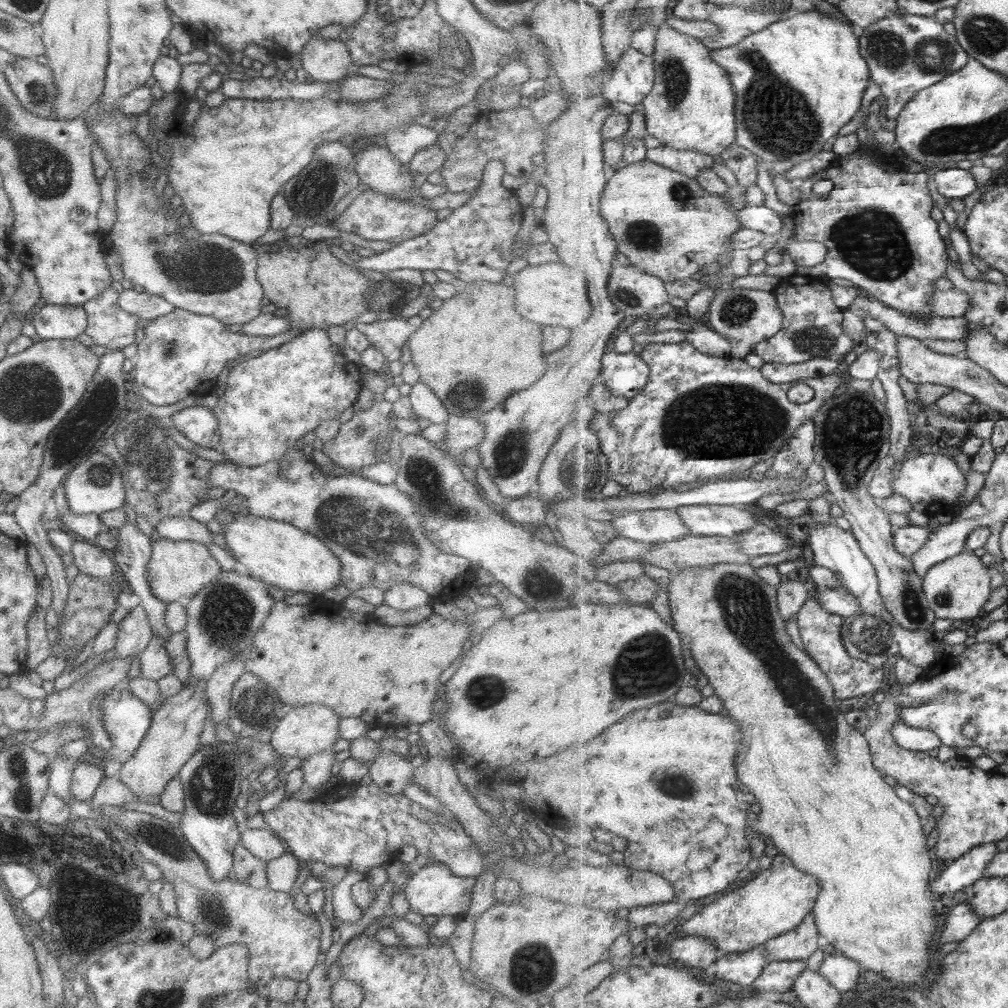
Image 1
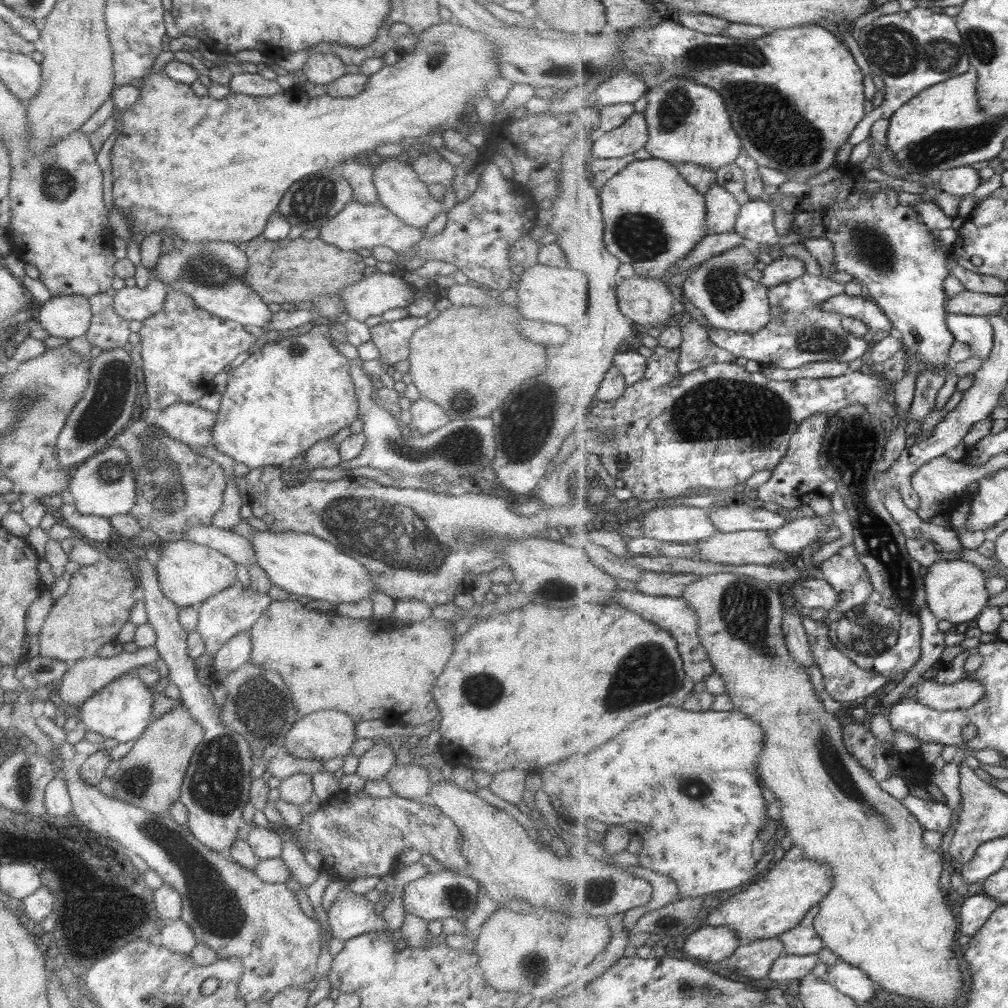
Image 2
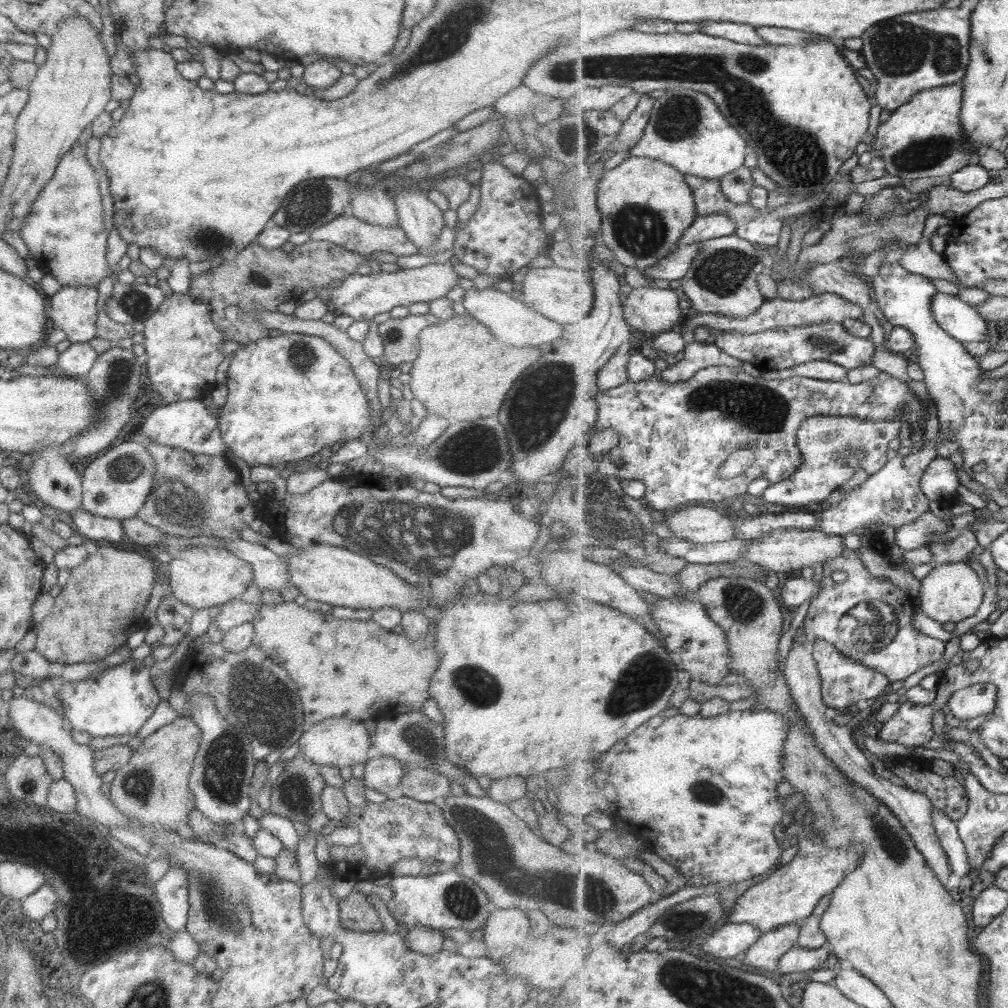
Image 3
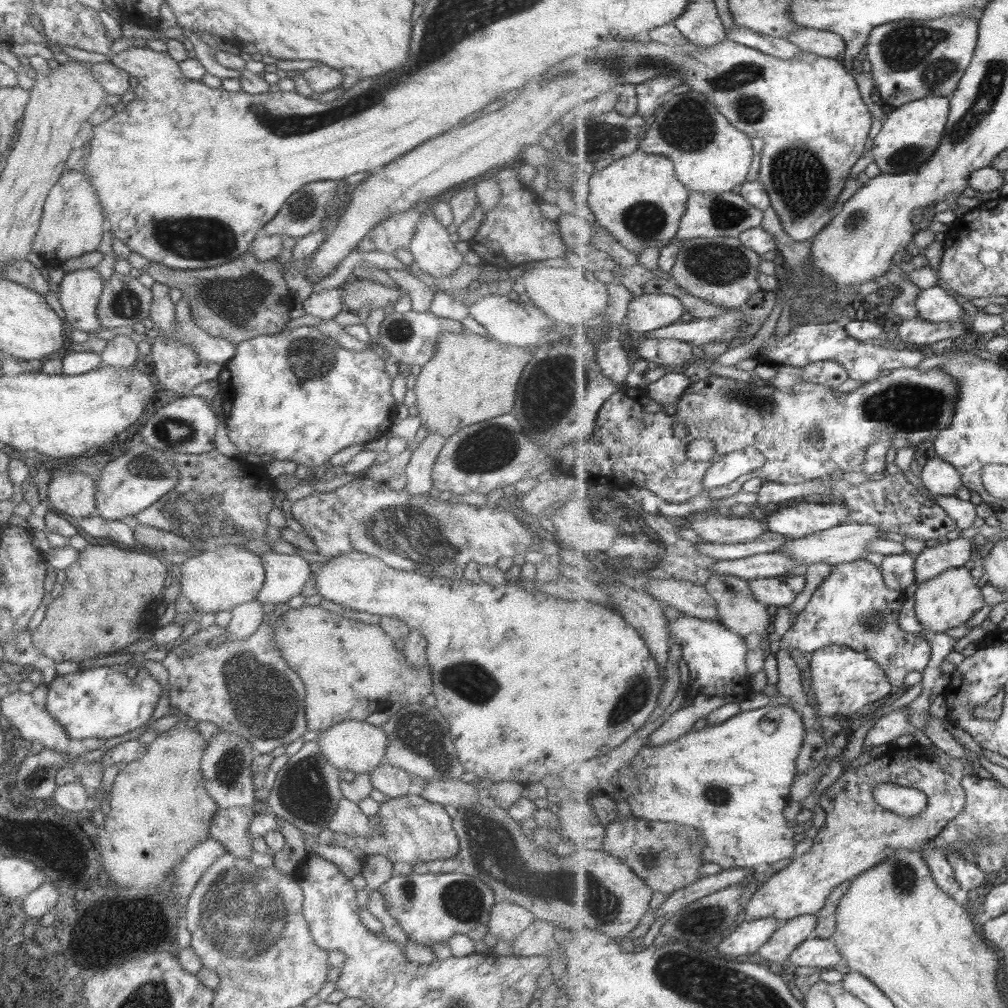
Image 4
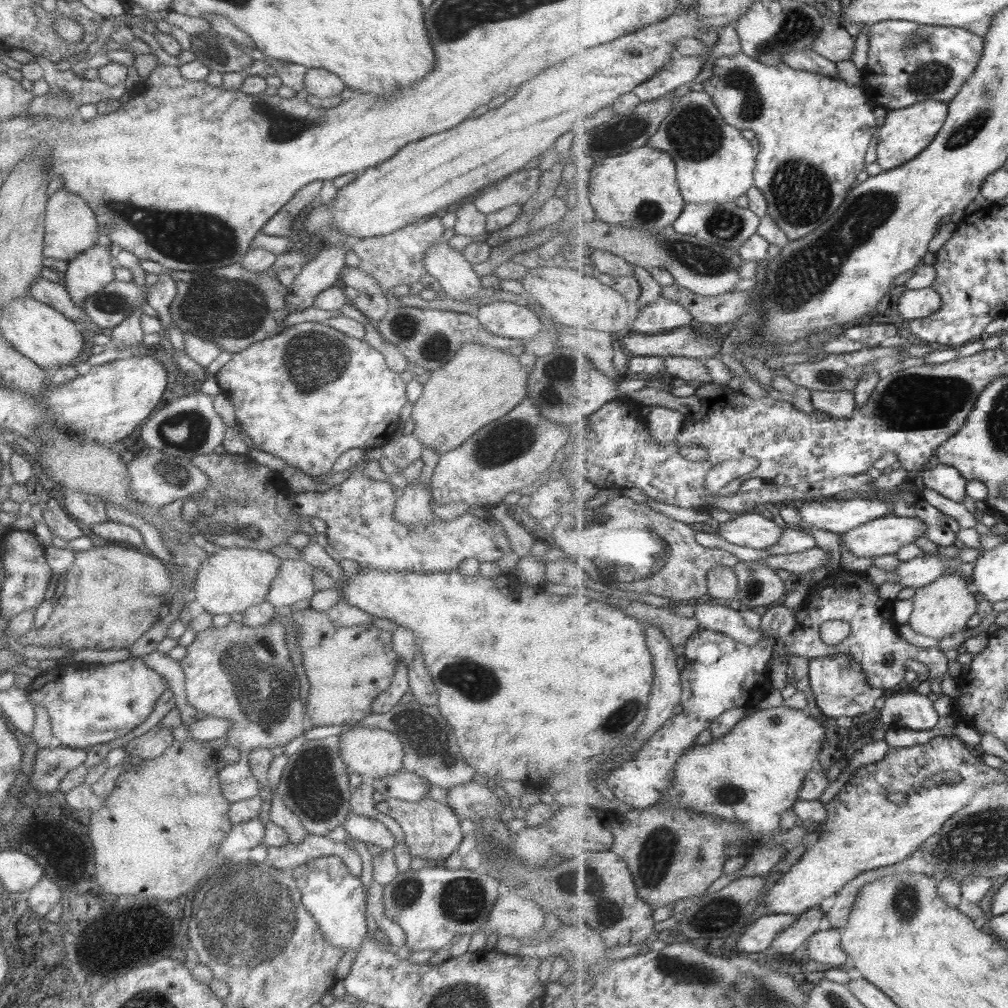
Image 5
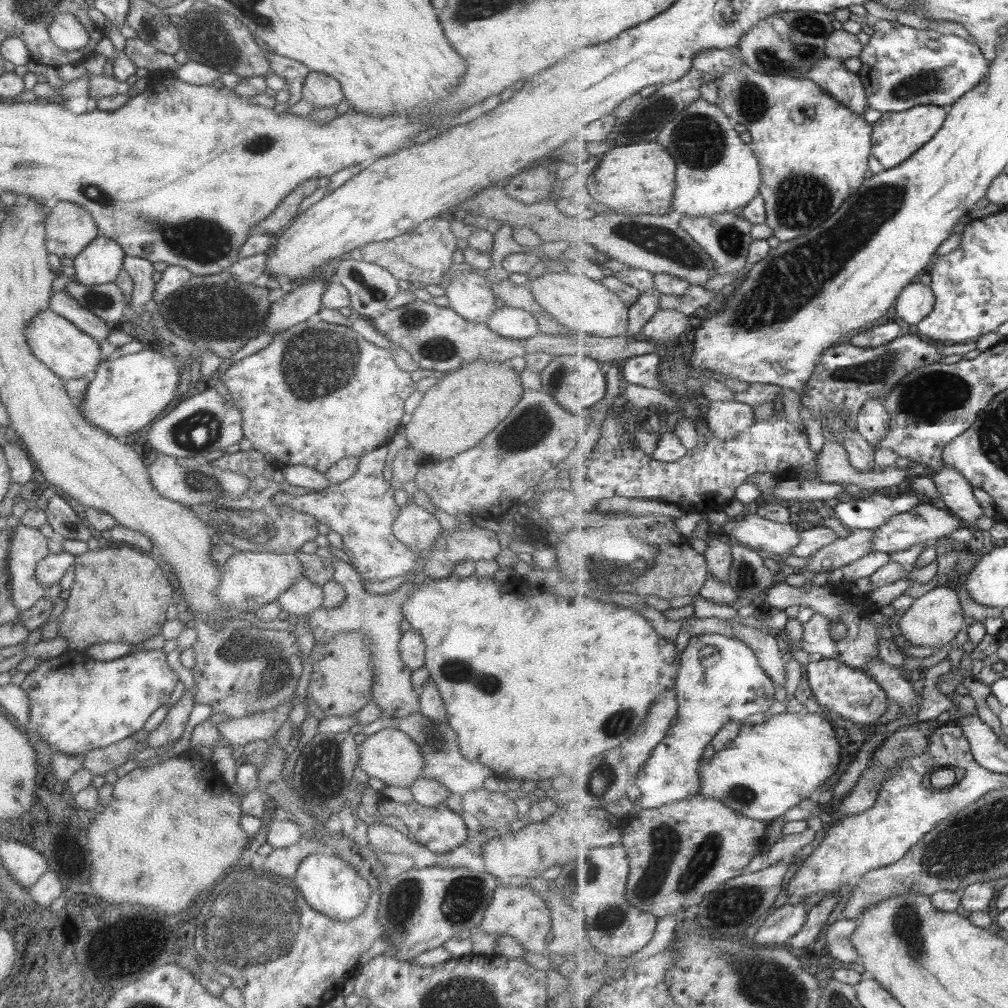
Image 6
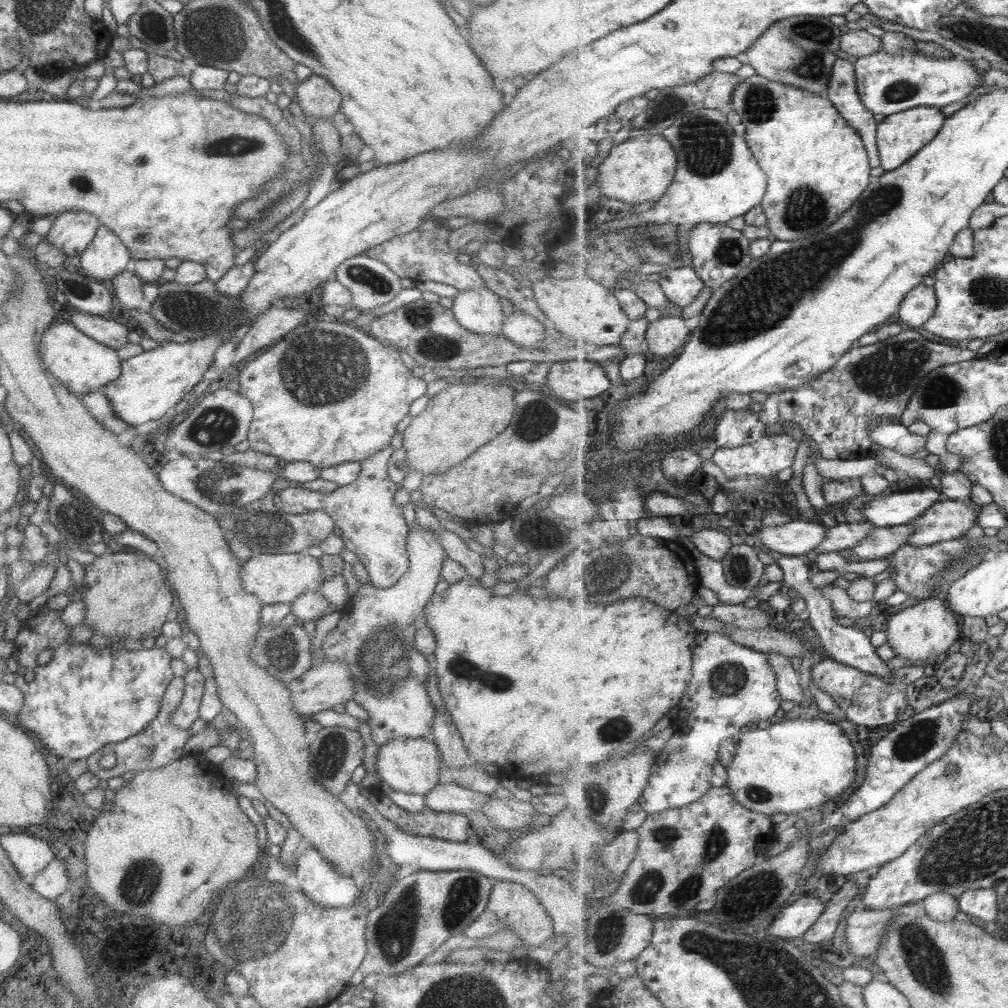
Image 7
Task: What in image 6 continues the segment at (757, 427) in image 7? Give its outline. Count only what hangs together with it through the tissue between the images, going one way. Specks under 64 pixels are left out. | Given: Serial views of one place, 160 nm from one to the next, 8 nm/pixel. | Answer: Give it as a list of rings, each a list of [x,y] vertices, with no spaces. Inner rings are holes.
[[[711,400],[707,404],[706,420],[709,430],[721,440],[729,440],[753,426],[759,414],[754,406],[737,400]]]

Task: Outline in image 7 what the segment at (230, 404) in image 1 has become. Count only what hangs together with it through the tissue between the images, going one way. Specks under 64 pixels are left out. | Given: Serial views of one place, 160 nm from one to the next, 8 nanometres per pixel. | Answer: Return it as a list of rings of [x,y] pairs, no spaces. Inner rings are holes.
[[[308,302],[309,315],[306,319],[284,334],[271,348],[251,362],[240,365],[239,377],[234,378],[239,383],[237,392],[242,394],[252,404],[252,419],[248,426],[246,440],[249,443],[249,449],[258,453],[274,456],[283,462],[308,462],[318,469],[329,468],[344,462],[361,462],[374,454],[390,446],[389,441],[395,434],[397,422],[407,415],[409,404],[417,400],[419,396],[425,395],[425,382],[412,376],[410,369],[405,367],[400,360],[398,351],[389,346],[383,346],[377,342],[377,339],[371,338],[364,329],[358,329],[351,323],[338,321],[335,318],[327,318],[322,307],[316,307],[313,303]]]

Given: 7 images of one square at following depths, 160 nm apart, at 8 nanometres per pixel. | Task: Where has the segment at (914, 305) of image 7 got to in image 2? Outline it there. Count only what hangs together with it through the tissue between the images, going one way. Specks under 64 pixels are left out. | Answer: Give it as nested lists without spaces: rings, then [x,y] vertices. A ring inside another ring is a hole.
[[[946,311],[948,327],[956,340],[967,344],[973,356],[989,360],[994,346],[994,326],[989,317]]]

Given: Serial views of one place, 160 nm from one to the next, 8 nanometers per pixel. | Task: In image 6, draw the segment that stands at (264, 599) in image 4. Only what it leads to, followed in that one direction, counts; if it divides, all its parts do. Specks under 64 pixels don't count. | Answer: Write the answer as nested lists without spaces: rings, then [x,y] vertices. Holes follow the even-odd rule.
[[[302,576],[283,594],[280,594],[275,601],[279,603],[283,612],[295,614],[301,619],[310,612],[321,608],[322,588]]]

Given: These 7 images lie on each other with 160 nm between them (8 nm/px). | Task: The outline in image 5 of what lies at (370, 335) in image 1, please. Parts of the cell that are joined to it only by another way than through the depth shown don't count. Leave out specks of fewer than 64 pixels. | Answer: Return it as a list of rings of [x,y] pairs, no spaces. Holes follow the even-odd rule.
[[[391,307],[374,324],[378,335],[387,343],[391,343],[401,353],[410,368],[414,371],[430,372],[443,366],[463,343],[474,343],[511,354],[514,347],[524,346],[527,340],[511,340],[489,334],[473,313],[458,313],[448,310],[419,309],[417,307]]]

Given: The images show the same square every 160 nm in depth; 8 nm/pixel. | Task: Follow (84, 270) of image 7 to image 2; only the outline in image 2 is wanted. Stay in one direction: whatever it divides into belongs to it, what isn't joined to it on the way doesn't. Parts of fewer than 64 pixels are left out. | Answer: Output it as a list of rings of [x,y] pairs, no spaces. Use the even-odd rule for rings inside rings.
[[[57,295],[41,304],[34,325],[55,338],[72,338],[85,334],[90,323],[90,304],[85,297]]]

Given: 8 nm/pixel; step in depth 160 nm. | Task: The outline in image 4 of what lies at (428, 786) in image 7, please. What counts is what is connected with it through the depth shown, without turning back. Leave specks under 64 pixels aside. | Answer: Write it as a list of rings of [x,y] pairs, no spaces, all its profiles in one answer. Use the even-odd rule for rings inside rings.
[[[364,721],[339,722],[321,730],[316,734],[315,744],[317,744],[321,758],[325,758],[325,762],[329,762],[329,766],[333,766],[340,773],[370,773],[373,769],[385,763],[386,736],[381,729]]]

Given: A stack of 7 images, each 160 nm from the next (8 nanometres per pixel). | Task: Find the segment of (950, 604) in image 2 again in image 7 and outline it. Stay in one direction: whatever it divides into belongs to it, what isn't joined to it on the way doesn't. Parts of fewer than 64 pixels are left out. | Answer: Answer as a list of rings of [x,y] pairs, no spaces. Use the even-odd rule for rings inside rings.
[[[942,595],[919,600],[912,607],[907,607],[895,613],[888,619],[886,631],[888,642],[893,648],[895,656],[908,658],[912,662],[917,660],[941,659],[956,648],[963,636],[962,617],[948,606]]]

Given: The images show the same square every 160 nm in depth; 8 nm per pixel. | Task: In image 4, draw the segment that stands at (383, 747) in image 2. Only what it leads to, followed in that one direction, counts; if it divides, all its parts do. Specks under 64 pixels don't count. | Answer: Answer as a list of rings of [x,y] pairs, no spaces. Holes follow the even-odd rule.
[[[386,763],[370,772],[370,783],[373,790],[389,799],[407,795],[415,787],[415,780],[410,775]]]

